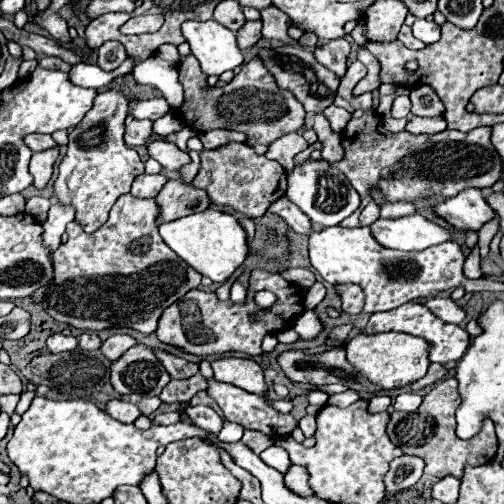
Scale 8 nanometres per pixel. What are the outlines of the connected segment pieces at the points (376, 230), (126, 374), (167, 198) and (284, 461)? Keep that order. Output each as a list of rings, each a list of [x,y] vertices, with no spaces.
[[[420,214],[404,216],[400,220],[376,220],[372,224],[372,234],[386,248],[396,248],[404,252],[424,250],[454,240],[454,232],[426,220]]]
[[[136,344],[110,366],[110,384],[120,396],[132,392],[146,398],[158,396],[168,382],[168,372],[144,344]]]
[[[178,178],[166,182],[166,186],[156,196],[156,204],[160,208],[156,216],[156,224],[164,224],[188,214],[204,212],[210,206],[210,200],[206,192],[200,192],[190,184],[182,184],[182,180]]]
[[[270,446],[270,448],[266,448],[262,454],[260,454],[260,458],[268,464],[268,466],[272,466],[272,468],[276,468],[278,472],[286,472],[288,470],[288,466],[290,466],[290,460],[288,460],[288,454],[284,452],[284,448],[280,448],[280,446]]]

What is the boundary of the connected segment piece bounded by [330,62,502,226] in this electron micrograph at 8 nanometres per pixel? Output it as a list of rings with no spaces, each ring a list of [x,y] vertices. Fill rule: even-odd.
[[[354,62],[348,66],[344,78],[340,80],[338,96],[348,100],[354,110],[364,110],[362,118],[350,120],[350,132],[344,136],[344,156],[338,162],[330,162],[332,168],[338,168],[352,188],[360,194],[360,208],[344,220],[344,226],[360,226],[360,212],[372,200],[372,190],[380,190],[388,202],[414,202],[418,198],[438,196],[446,200],[462,192],[464,188],[490,188],[496,180],[500,180],[500,156],[490,144],[490,128],[476,128],[470,132],[444,130],[438,134],[410,134],[386,132],[382,118],[376,114],[372,104],[372,94],[364,94],[354,98],[352,88],[364,78],[366,66],[362,62]]]

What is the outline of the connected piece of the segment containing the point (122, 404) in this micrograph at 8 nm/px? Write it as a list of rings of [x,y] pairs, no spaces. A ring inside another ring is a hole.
[[[116,398],[106,402],[106,412],[112,418],[116,418],[118,422],[134,422],[140,416],[138,408],[132,402],[128,402],[128,400],[116,400]]]

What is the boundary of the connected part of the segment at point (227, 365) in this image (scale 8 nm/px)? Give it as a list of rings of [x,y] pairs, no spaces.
[[[218,358],[210,366],[218,382],[234,384],[252,394],[264,394],[268,390],[262,368],[250,358]]]

